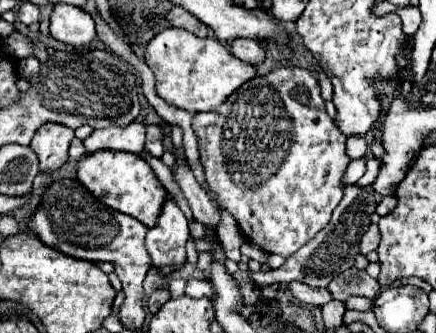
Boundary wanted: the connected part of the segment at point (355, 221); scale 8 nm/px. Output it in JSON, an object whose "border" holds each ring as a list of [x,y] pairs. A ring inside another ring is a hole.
{"border":[[[347,185],[341,203],[333,211],[333,217],[331,217],[333,225],[329,223],[323,231],[317,233],[315,239],[311,239],[297,253],[293,253],[293,257],[289,257],[281,269],[277,269],[277,271],[265,269],[259,273],[253,273],[255,283],[257,285],[271,285],[271,283],[301,281],[311,287],[327,287],[337,273],[343,273],[355,265],[355,257],[359,253],[359,241],[361,241],[363,233],[367,231],[367,227],[371,225],[371,217],[375,215],[377,203],[379,203],[377,193],[371,189],[371,185],[367,185],[367,187]]]}

